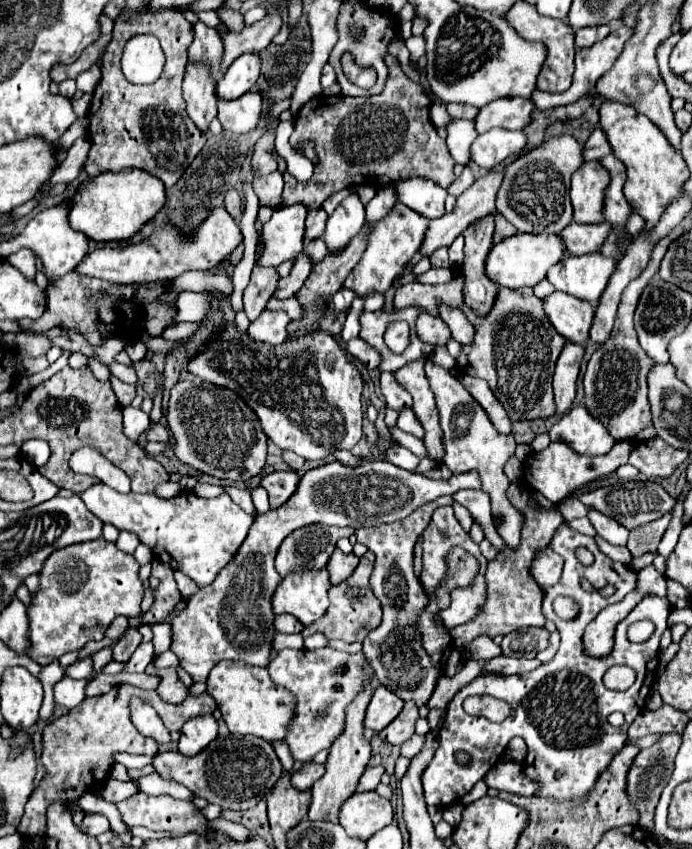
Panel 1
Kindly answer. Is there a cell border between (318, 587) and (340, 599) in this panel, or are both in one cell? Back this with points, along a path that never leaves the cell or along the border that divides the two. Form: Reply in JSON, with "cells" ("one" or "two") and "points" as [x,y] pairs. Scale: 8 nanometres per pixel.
{"cells":"two","points":[[304,626],[312,625],[319,617],[325,614],[330,605],[328,594],[332,585]]}

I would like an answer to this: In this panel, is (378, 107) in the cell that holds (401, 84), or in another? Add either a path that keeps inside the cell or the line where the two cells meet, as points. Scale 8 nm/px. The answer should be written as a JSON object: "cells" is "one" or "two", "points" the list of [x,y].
{"cells":"one","points":[[388,94]]}

